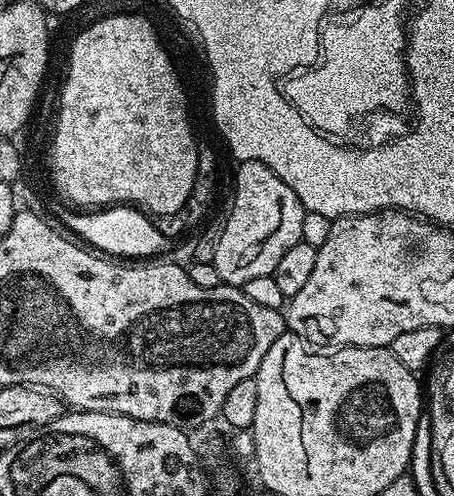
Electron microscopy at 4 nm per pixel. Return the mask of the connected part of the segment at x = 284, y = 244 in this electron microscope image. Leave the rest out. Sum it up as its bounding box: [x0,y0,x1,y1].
[212,160,307,287]

